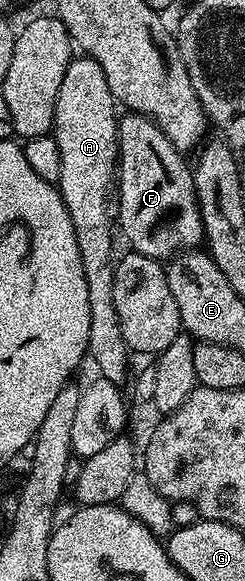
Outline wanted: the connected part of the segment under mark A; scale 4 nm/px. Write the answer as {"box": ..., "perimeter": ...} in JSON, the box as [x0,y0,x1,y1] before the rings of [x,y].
{"box":[51,54,131,386],"perimeter":[[[88,54],[78,55],[69,61],[67,74],[63,74],[63,86],[59,86],[59,98],[55,102],[55,118],[51,134],[63,158],[63,174],[59,191],[71,214],[71,226],[75,226],[75,242],[79,242],[79,254],[83,258],[83,274],[87,278],[87,298],[91,306],[91,334],[87,356],[90,361],[93,359],[94,366],[101,371],[98,372],[100,379],[121,386],[129,376],[131,350],[123,338],[123,330],[119,326],[119,313],[115,311],[113,301],[115,216],[111,211],[111,200],[109,204],[109,195],[112,192],[114,195],[115,177],[119,172],[119,108],[107,86],[103,66],[99,66],[99,62],[95,62]]]}

